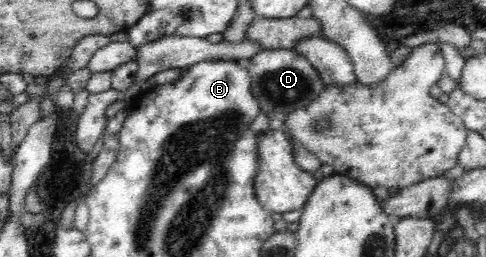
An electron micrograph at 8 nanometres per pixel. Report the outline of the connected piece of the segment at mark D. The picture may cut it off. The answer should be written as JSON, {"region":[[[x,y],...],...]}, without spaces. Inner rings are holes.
{"region":[[[296,49],[262,50],[244,64],[252,78],[251,90],[258,99],[260,112],[264,114],[281,116],[288,111],[308,106],[326,86],[314,66],[302,54],[296,53]]]}

